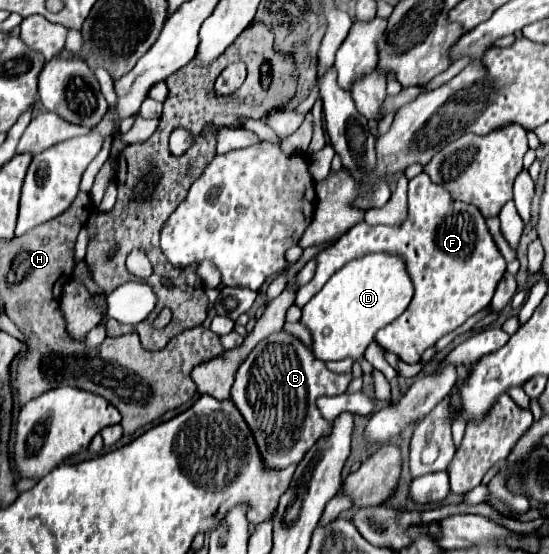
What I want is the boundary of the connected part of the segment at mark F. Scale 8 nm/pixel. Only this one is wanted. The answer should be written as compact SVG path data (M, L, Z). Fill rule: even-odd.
M420 174L408 182L408 216L406 216L406 220L400 226L370 226L366 222L358 222L356 228L350 228L344 236L338 238L338 242L334 246L322 250L318 254L316 274L306 286L302 286L298 290L296 306L302 308L318 290L322 290L322 286L330 280L330 276L334 272L338 272L346 262L360 258L364 254L370 254L370 252L386 252L386 254L402 256L406 260L406 266L408 266L408 272L410 272L410 278L412 278L412 284L416 290L412 302L404 310L404 314L398 316L392 324L380 328L374 336L374 340L378 342L380 348L394 352L406 364L416 364L426 348L434 346L442 336L446 336L448 332L462 326L472 314L486 308L494 296L496 284L500 282L500 278L506 272L506 262L504 262L504 258L500 258L500 252L498 252L492 236L488 236L488 228L486 228L486 222L484 222L484 216L480 214L480 210L472 204L460 204L460 202L452 200L452 196L448 194L446 188L432 184L428 180L428 176Z

